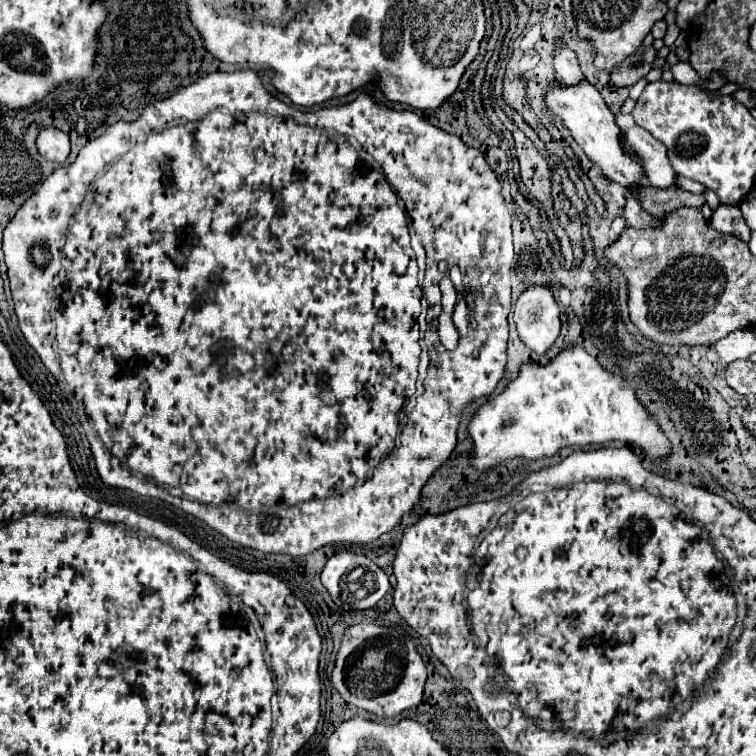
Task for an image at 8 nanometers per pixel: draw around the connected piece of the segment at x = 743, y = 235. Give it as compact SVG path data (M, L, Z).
M719 204L719 206L713 210L709 224L711 224L711 228L715 228L717 232L737 236L737 238L741 238L743 242L747 242L749 236L751 236L751 230L749 230L749 226L745 224L745 218L743 218L743 214L741 214L741 210L739 210L737 206Z

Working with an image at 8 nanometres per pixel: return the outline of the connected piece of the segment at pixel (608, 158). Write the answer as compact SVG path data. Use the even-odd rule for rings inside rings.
M553 80L545 88L543 102L555 116L561 118L563 126L571 132L575 142L585 150L587 158L595 162L609 180L615 180L625 188L633 188L641 184L641 168L637 160L623 148L621 130L613 122L613 112L607 108L595 86L591 86L587 80L581 80L579 84L571 84L571 86Z

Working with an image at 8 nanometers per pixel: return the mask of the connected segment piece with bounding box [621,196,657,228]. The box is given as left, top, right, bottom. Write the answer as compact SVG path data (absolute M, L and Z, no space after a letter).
M627 198L625 206L623 206L623 214L621 214L627 222L627 226L633 226L633 228L647 228L647 226L653 226L657 224L657 220L653 216L649 216L635 198Z

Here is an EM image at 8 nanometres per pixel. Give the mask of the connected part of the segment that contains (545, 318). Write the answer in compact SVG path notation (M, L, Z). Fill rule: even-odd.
M531 286L519 296L513 320L521 342L537 356L543 356L561 332L559 306L545 286Z

